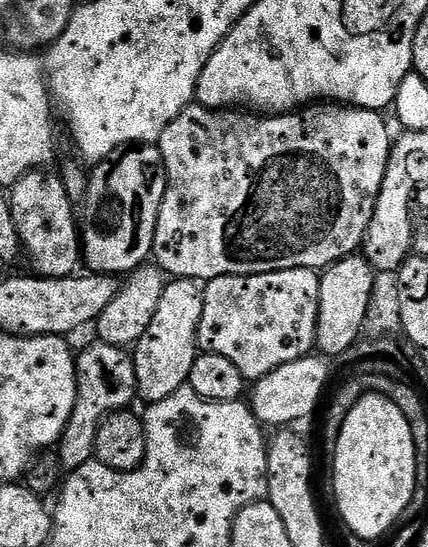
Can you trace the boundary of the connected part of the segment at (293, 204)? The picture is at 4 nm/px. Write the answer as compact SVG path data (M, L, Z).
M199 103L187 105L169 123L166 131L162 131L158 142L166 167L166 195L160 204L158 223L154 231L152 257L155 264L173 278L207 283L215 277L249 277L255 273L269 273L283 269L323 271L334 262L341 261L343 257L353 256L363 246L372 216L376 213L376 200L388 170L388 154L391 153L394 144L393 138L391 136L388 138L387 123L380 117L383 116L371 109L345 107L340 103L316 103L299 111L279 115L253 115L248 111L207 109Z

